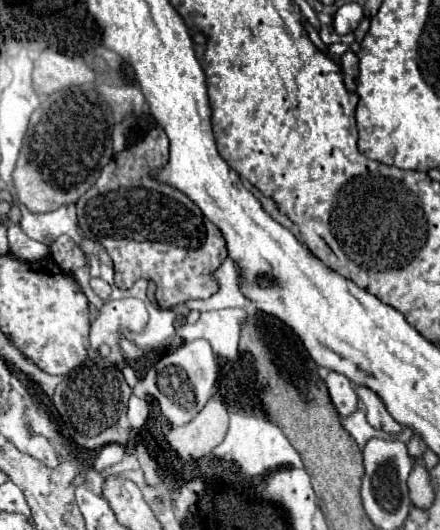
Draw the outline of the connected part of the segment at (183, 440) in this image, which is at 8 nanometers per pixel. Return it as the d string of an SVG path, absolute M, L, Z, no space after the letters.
M209 400L189 424L171 428L167 442L183 460L199 460L221 444L227 434L227 426L229 416L225 406L217 400Z

